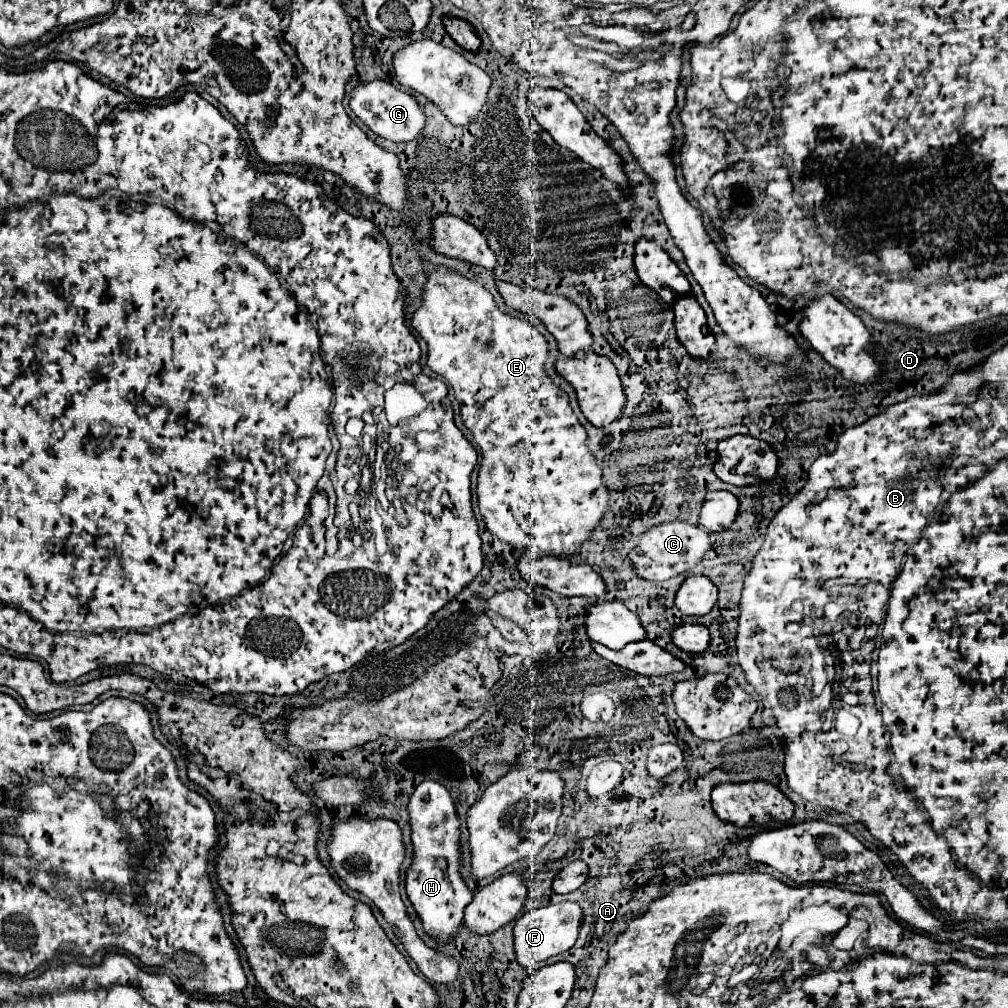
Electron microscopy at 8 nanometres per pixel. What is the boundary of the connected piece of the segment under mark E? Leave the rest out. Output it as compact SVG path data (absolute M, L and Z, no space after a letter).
M438 266L438 268L430 270L428 282L426 282L424 294L422 294L422 306L416 310L416 314L412 318L412 326L428 344L428 366L430 366L430 370L440 374L452 386L454 396L460 404L464 426L472 432L474 440L478 442L478 446L482 450L482 466L480 466L480 472L478 472L476 492L478 492L478 508L480 508L480 514L482 514L484 522L486 522L486 528L494 536L498 536L502 542L508 542L508 544L514 544L514 546L538 546L538 550L546 552L546 554L564 556L564 554L570 552L572 556L576 556L580 552L582 542L588 538L588 534L596 528L598 520L604 516L610 492L602 484L602 468L600 468L600 464L596 462L596 458L590 454L590 450L586 446L586 430L578 422L576 414L572 412L566 392L562 392L558 386L554 386L552 380L544 372L544 360L548 358L548 342L544 340L544 336L532 324L528 324L526 320L512 318L512 316L500 312L494 298L492 298L492 294L484 286L480 286L478 282L468 280L464 276L458 276L456 272L450 272L444 266Z

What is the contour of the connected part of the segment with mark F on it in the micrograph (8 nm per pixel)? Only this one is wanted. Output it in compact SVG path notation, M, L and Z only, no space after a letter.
M574 902L550 904L524 914L520 920L516 920L516 926L514 926L514 952L516 952L518 964L524 968L532 968L540 962L546 962L552 956L558 956L570 950L578 938L580 922L582 922L582 910Z

